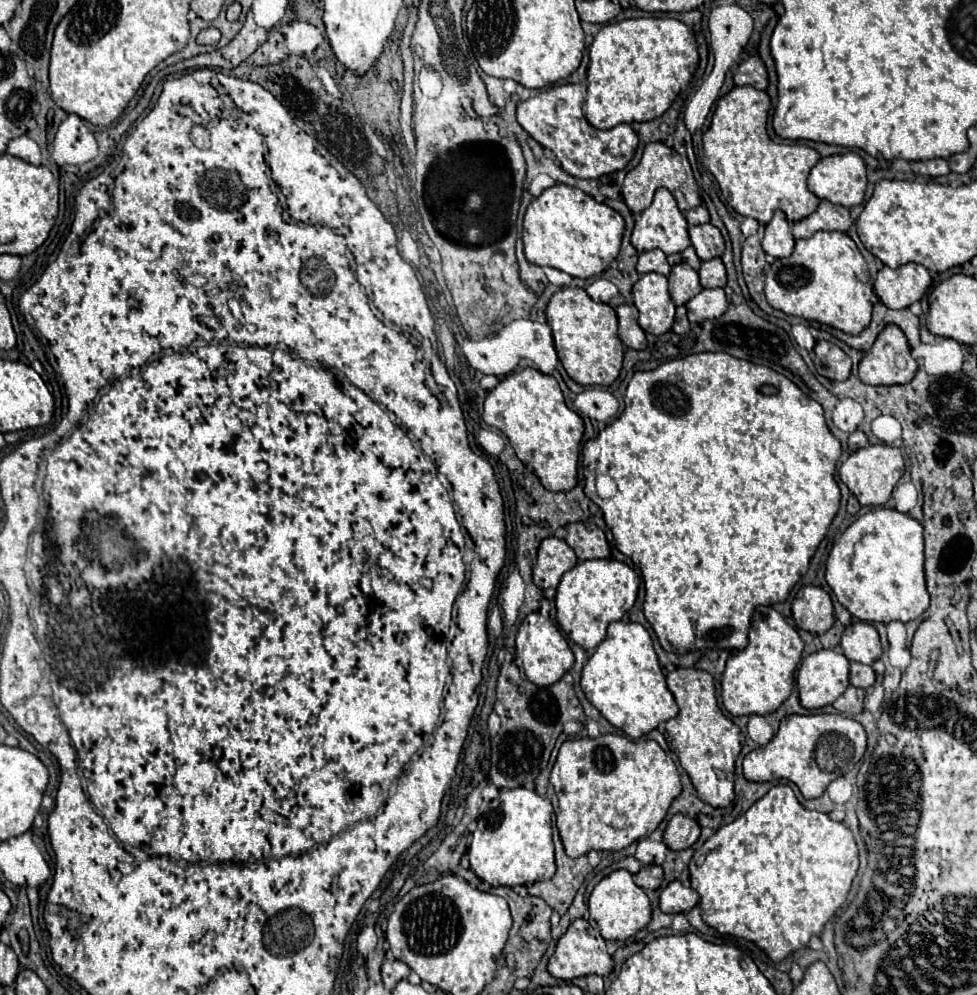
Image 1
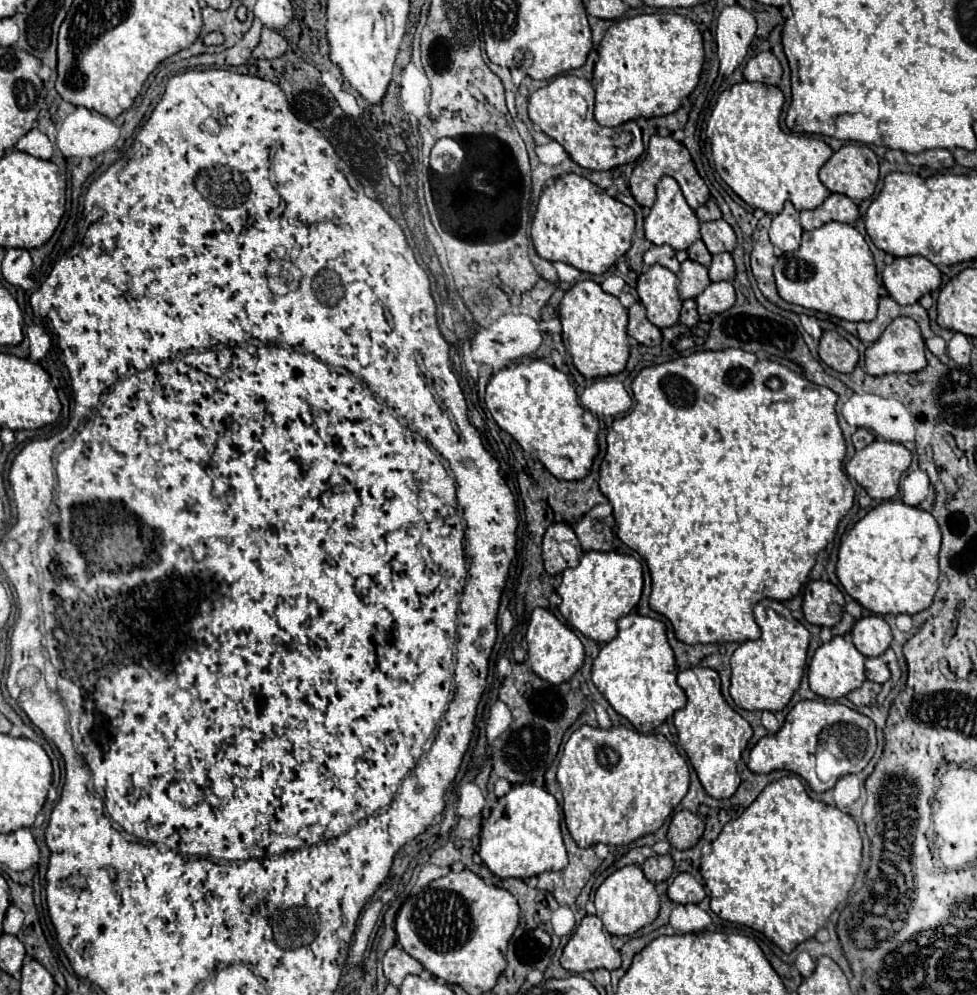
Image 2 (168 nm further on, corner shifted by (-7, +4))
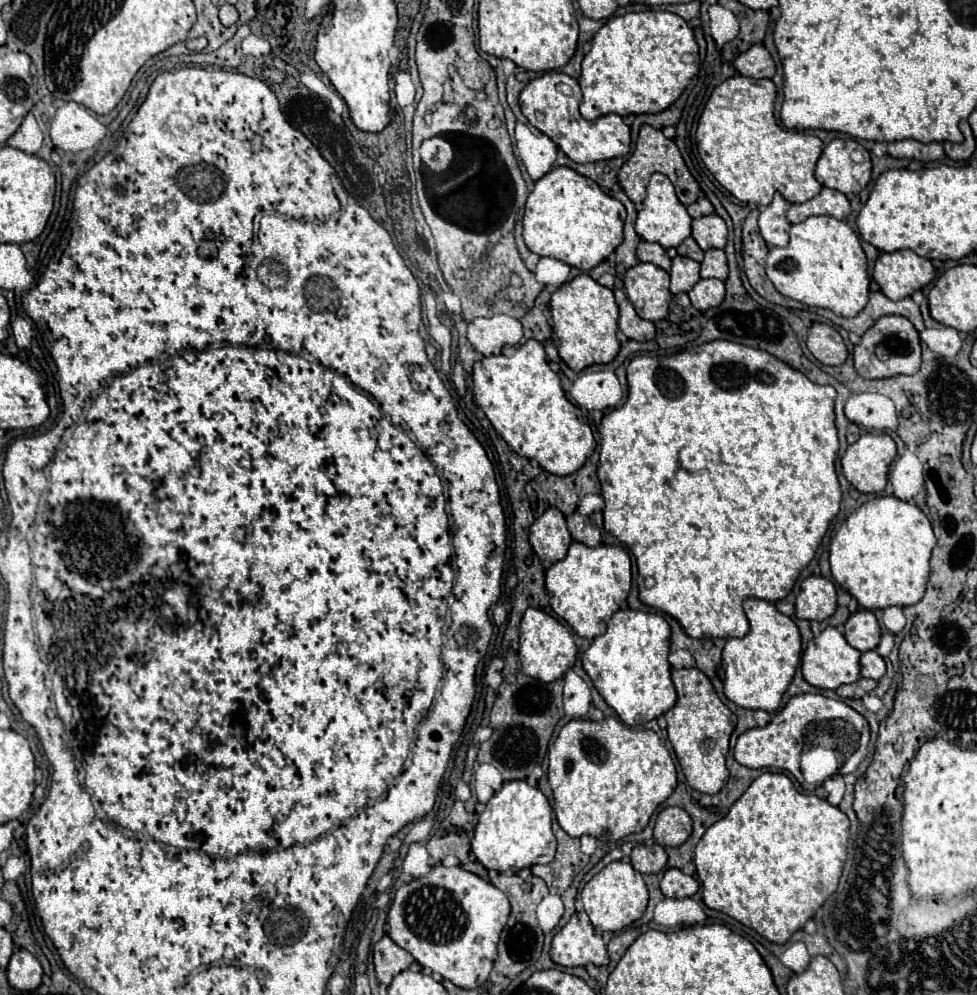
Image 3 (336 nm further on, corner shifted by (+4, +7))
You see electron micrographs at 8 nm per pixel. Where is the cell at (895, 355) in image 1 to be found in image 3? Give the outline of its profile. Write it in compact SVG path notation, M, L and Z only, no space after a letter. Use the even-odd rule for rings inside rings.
M883 315L865 331L853 349L855 369L865 379L887 379L893 375L915 375L921 367L921 339L907 317Z

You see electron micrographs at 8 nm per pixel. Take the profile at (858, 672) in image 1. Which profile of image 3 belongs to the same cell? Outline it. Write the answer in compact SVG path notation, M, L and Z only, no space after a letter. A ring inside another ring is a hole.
M865 651L861 655L861 675L869 679L881 679L885 675L885 661L877 651Z

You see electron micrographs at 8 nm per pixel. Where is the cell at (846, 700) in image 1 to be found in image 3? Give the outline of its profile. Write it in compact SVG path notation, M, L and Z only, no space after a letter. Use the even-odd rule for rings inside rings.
M861 677L859 681L855 681L851 685L841 685L837 689L837 695L843 697L843 699L861 699L863 695L871 693L875 687L877 687L877 681L867 679L867 677Z

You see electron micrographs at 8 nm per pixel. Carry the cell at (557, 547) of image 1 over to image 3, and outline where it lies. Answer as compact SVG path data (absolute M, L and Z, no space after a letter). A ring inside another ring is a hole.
M549 507L529 531L529 543L545 563L561 561L571 545L571 535L565 525L565 517L557 507Z

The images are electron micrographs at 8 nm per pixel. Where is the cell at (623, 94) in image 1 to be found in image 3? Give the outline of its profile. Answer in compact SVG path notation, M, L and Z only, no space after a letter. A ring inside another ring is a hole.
M639 11L627 13L623 17L611 17L593 37L591 51L581 63L579 85L583 89L581 115L585 119L595 119L607 113L639 115L639 113L661 113L673 105L683 89L689 85L700 65L697 41L693 29L685 19L669 11Z

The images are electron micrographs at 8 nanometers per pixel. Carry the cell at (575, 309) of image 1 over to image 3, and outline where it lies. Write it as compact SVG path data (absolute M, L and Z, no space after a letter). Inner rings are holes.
M577 275L569 283L561 285L549 303L553 317L553 339L561 359L573 369L583 371L589 365L609 363L619 353L617 341L617 319L619 307L615 303L613 291L599 285L589 275Z

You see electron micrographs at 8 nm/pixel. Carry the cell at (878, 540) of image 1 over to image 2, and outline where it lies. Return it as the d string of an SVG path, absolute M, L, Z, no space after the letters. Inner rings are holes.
M888 500L870 510L842 536L836 576L844 590L872 614L916 614L926 610L938 590L940 528L932 514Z

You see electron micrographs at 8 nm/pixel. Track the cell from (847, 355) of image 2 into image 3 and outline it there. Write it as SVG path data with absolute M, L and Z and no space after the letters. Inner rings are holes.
M813 323L809 329L807 349L823 365L841 365L847 359L847 347L839 331L827 323Z

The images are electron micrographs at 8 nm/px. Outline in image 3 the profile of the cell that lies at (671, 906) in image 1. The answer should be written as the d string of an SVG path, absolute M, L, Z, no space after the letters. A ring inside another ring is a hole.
M667 869L661 879L661 893L665 897L683 899L683 897L691 897L697 889L699 889L699 883L679 869Z

